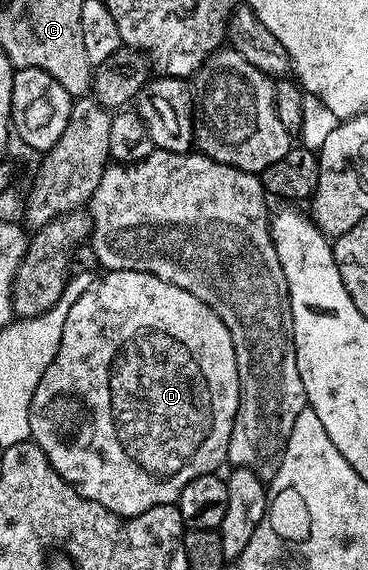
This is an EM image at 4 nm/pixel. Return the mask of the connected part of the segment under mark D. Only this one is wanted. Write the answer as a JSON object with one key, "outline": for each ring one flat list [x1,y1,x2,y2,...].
{"outline":[[111,270,102,273,102,275,102,278,98,277,91,284,91,288,87,288,87,292,83,292,83,296,79,296,79,300,75,300,75,304,71,304,71,312,67,312,67,324,63,324,63,336,59,340,59,352,55,352,55,360,51,360,51,364,41,374,39,384,35,388,35,396,31,396,29,437,36,442,39,448,43,448,51,468,55,468,55,472,59,472,59,476,63,476,63,480,67,480,67,484,74,486,83,497,87,500,95,500,95,504,103,504,103,508,115,512,121,518,134,518,156,506,174,505,177,497,183,492,183,488,187,488,187,484,191,484,191,480,204,474,220,471,222,469,220,466,226,465,229,456,231,428,239,404,239,372,235,364,235,344,231,344,231,332,227,332,227,324,223,324,223,320,219,320,219,316,215,316,215,312,211,308,207,308,207,304,203,304,203,300,199,300,199,296,191,296,191,292,183,292,183,288,175,288,175,284,167,284,167,280,159,280,159,276,151,276,147,272,139,272,138,270]]}

